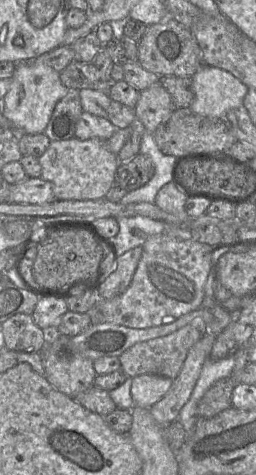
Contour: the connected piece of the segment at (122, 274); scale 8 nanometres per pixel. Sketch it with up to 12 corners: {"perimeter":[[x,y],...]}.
{"perimeter":[[141,246],[118,255],[114,268],[96,289],[111,299],[123,293],[133,278]]}

